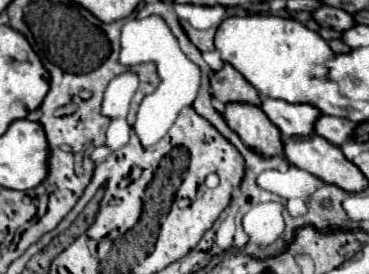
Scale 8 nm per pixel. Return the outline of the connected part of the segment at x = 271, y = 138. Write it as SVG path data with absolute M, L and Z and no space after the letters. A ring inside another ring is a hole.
M230 102L224 106L222 116L246 146L258 148L264 156L276 156L282 152L280 130L258 106Z

